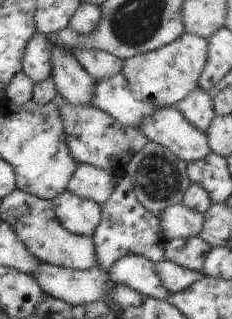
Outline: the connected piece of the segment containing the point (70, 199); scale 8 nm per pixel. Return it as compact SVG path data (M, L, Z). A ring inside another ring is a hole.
M68 191L59 194L52 204L56 218L68 232L80 236L93 236L101 218L101 206L94 204L92 200L78 198Z

